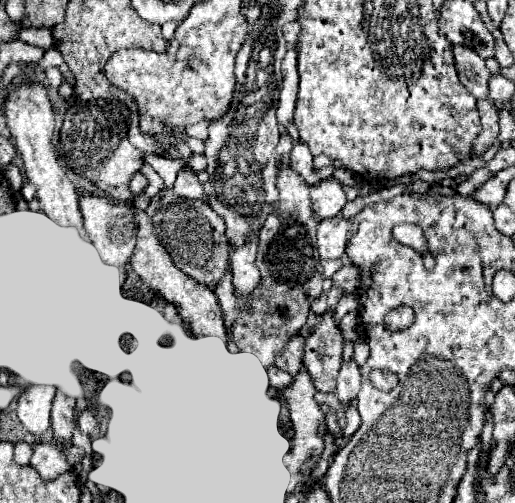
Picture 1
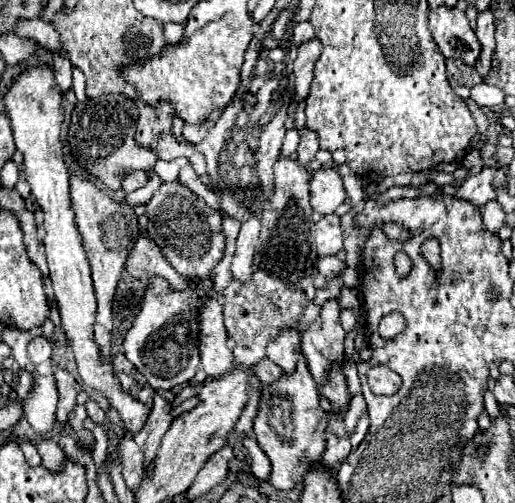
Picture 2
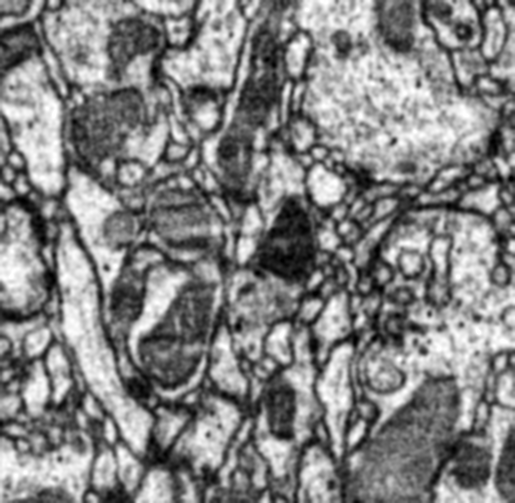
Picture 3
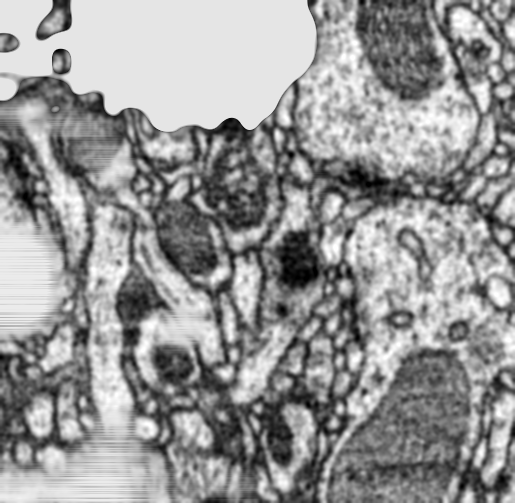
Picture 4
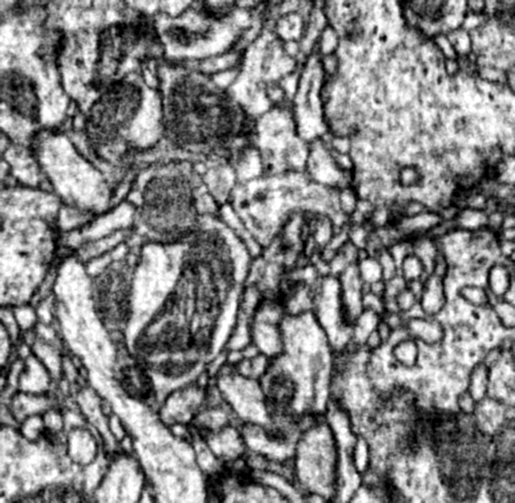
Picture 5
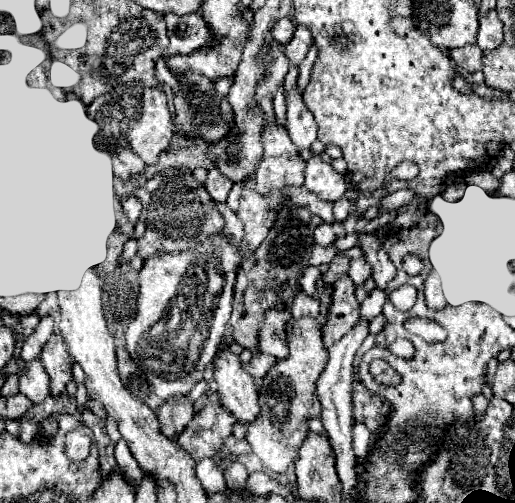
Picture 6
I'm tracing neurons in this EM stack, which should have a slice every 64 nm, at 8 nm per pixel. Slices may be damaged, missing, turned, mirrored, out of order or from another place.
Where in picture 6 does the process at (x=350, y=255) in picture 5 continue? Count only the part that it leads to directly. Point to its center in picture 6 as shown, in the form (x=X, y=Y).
(x=338, y=268)

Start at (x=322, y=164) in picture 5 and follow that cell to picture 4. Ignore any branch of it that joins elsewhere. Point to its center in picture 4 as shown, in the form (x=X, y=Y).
(x=330, y=207)

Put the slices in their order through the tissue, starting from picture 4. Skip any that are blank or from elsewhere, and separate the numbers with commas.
4, 1, 2, 3, 6, 5

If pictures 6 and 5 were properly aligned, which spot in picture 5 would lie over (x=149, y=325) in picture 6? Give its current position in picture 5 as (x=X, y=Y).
(x=147, y=327)

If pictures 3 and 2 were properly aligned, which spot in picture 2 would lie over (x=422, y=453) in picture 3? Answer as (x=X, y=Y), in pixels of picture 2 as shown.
(x=428, y=443)

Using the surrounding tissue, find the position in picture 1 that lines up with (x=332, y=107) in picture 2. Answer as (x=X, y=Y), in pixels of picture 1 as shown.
(x=325, y=106)

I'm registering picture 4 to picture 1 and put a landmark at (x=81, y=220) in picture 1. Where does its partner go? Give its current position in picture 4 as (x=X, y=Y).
(x=86, y=213)

